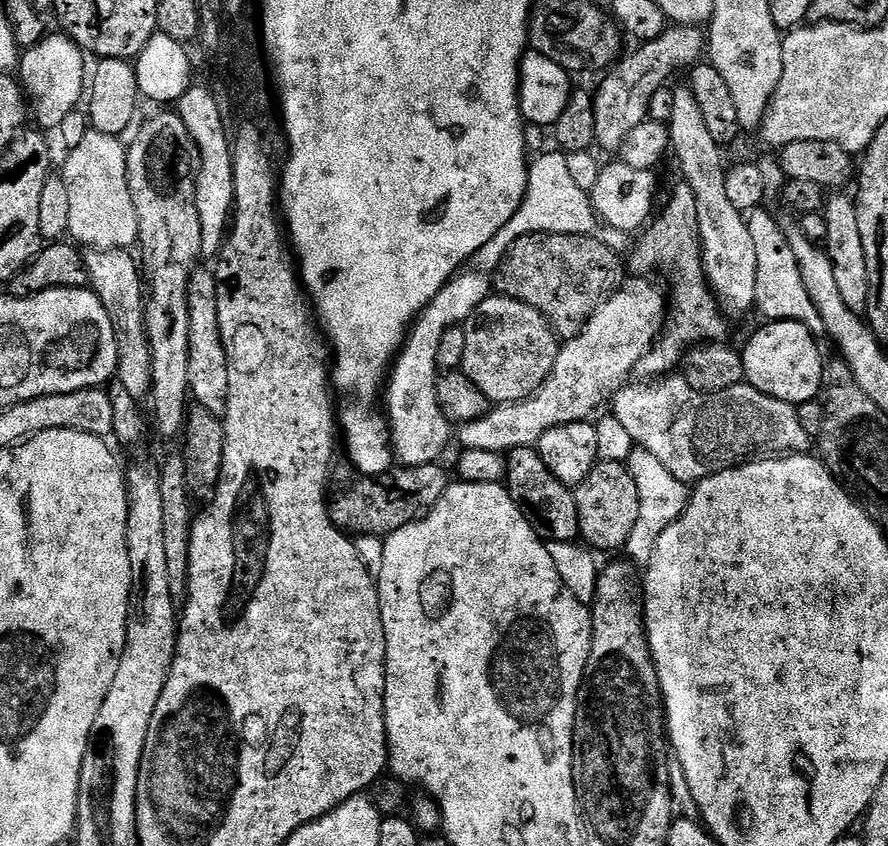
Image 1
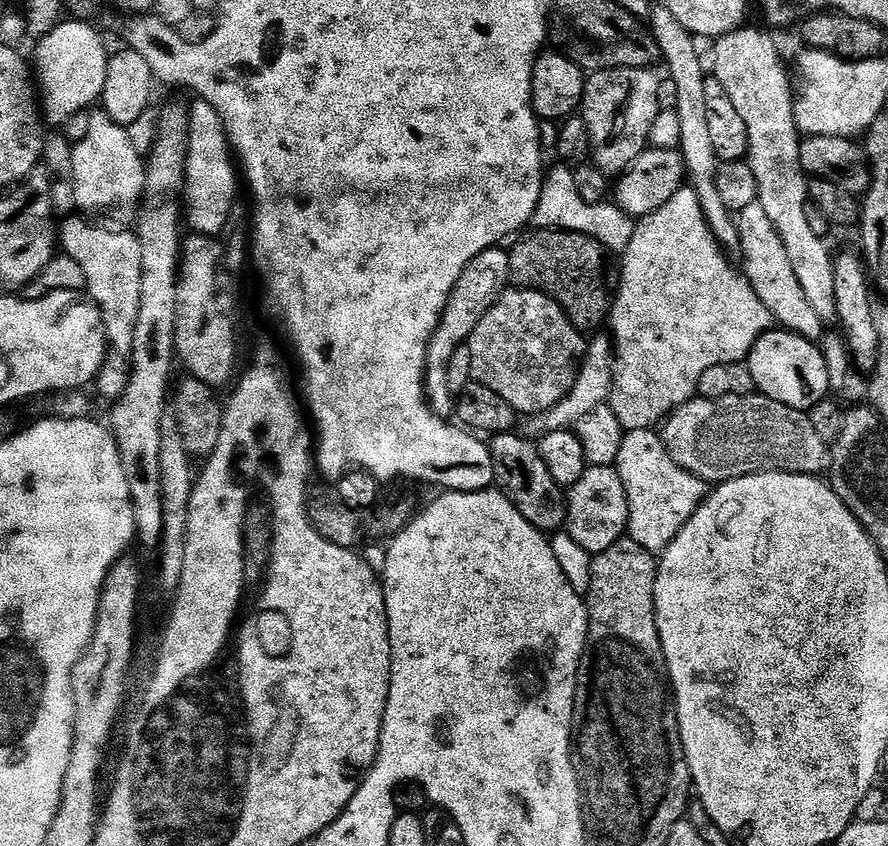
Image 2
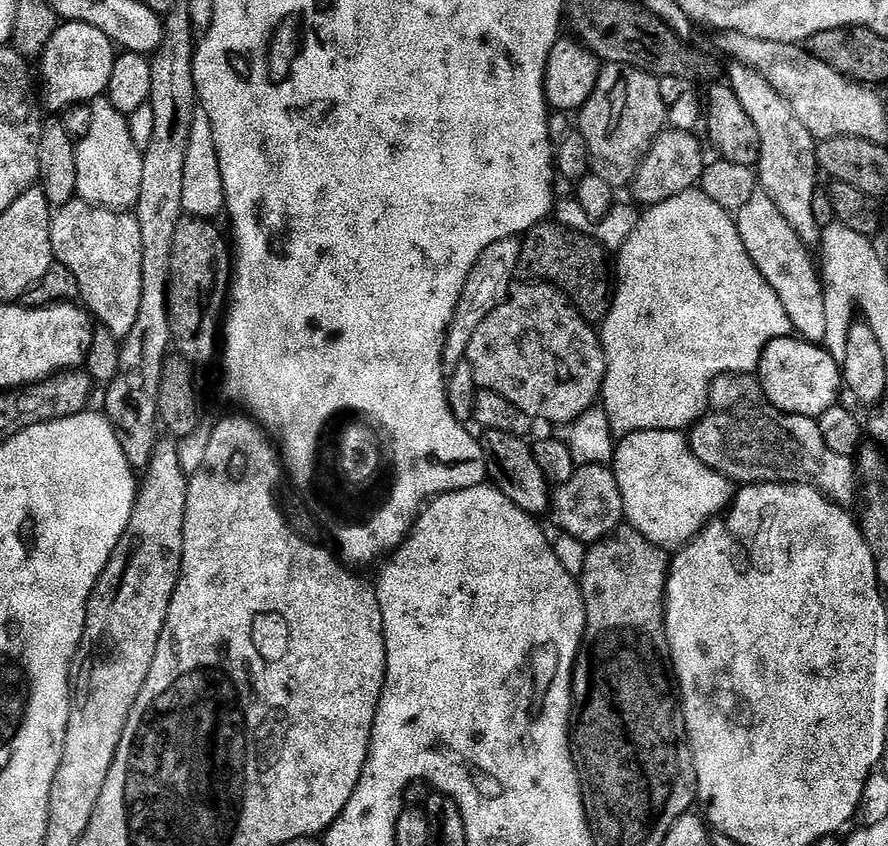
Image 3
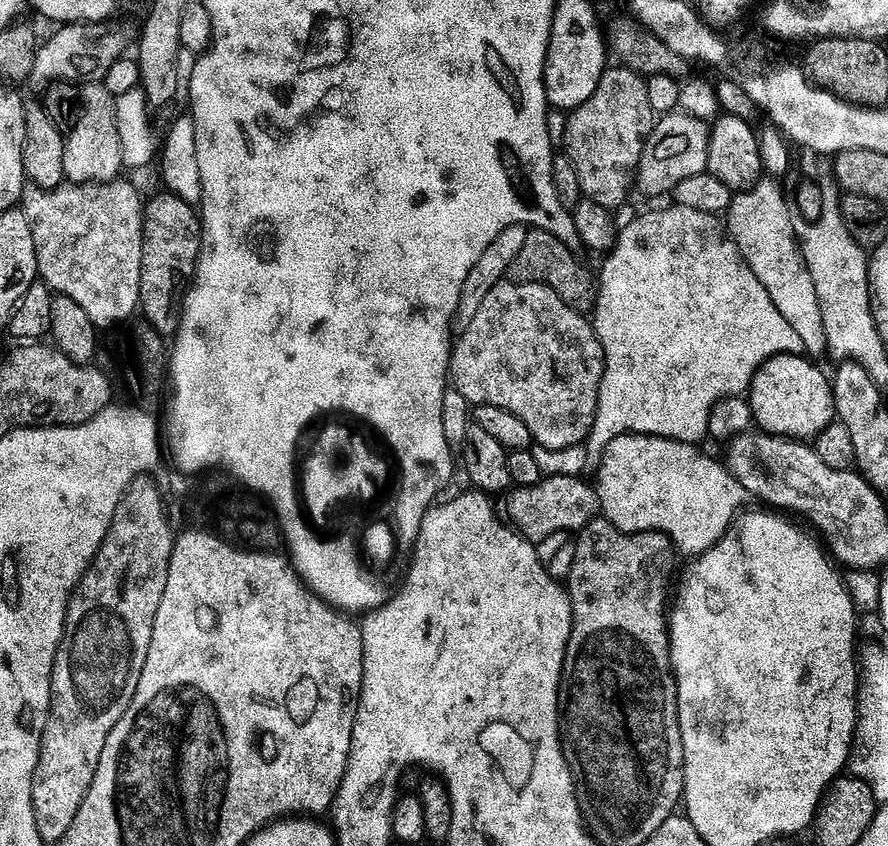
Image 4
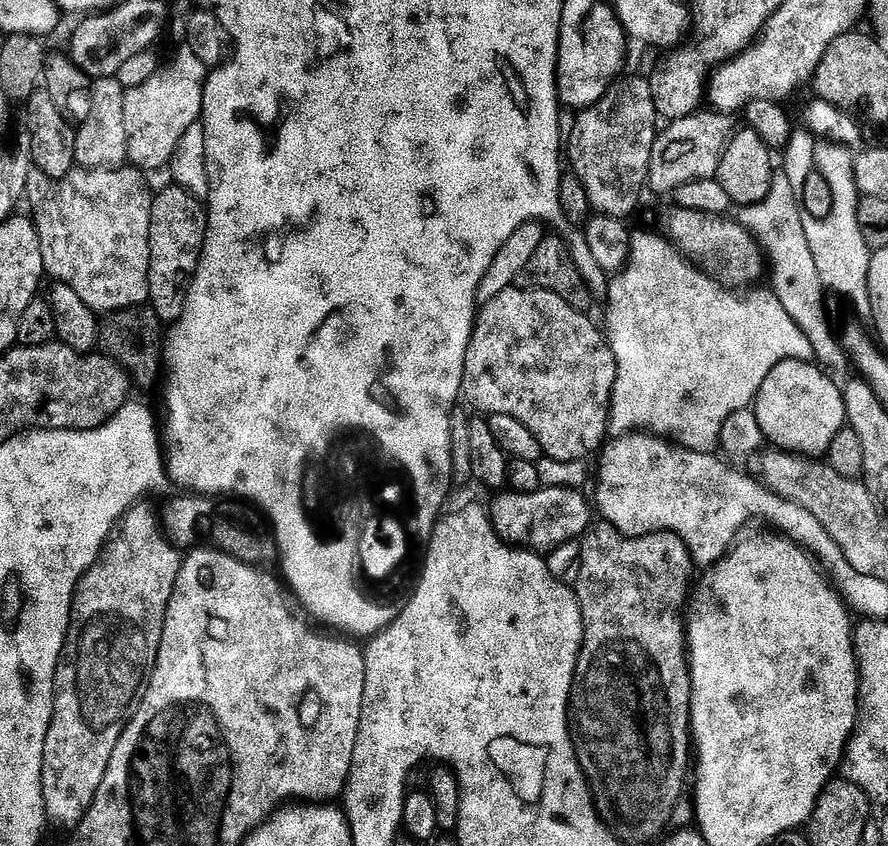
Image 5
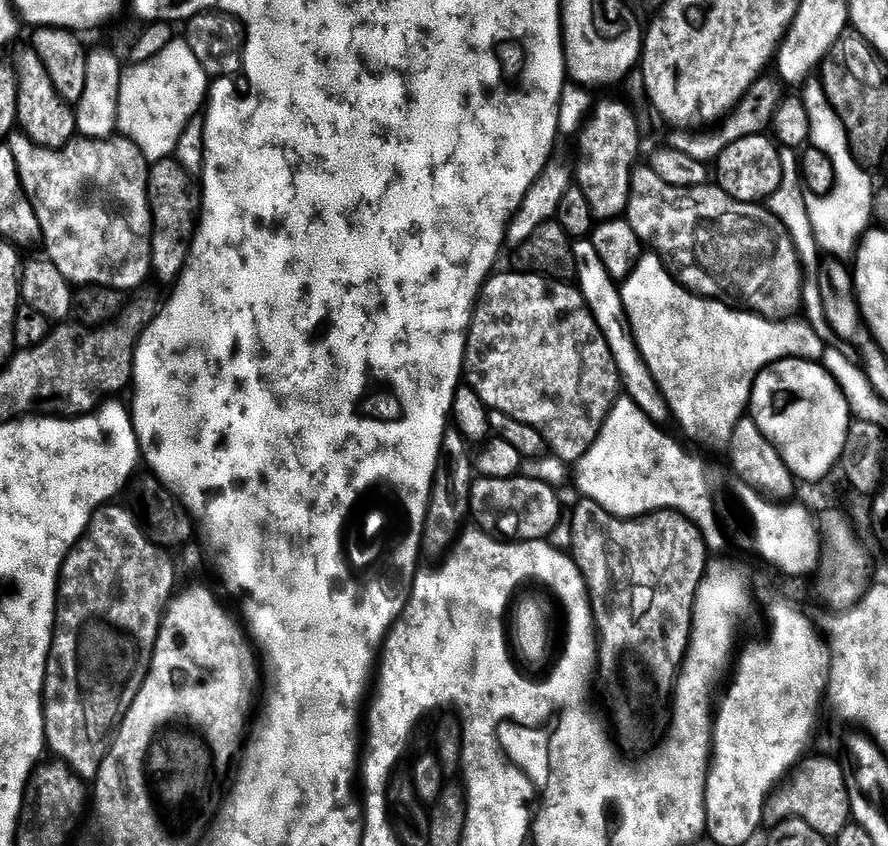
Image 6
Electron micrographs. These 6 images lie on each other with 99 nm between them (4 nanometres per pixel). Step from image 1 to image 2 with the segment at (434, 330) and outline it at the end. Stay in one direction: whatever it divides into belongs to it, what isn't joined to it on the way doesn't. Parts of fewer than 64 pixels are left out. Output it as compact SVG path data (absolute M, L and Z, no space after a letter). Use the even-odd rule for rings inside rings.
M503 247L487 248L478 258L474 258L466 266L466 270L458 278L450 298L446 302L444 312L440 315L440 325L428 343L428 353L424 363L423 391L426 393L426 404L437 417L448 418L454 412L454 394L448 389L450 374L450 358L454 350L467 345L472 336L474 326L482 322L482 318L496 305L500 293L509 287L508 252Z

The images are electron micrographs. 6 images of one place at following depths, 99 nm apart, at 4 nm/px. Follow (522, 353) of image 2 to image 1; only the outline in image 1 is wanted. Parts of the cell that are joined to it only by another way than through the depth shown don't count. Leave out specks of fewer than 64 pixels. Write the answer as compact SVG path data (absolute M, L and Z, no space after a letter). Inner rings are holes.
M503 294L487 296L463 329L464 349L459 371L493 405L511 404L536 395L544 379L552 373L556 355L562 347L553 325L539 308Z

